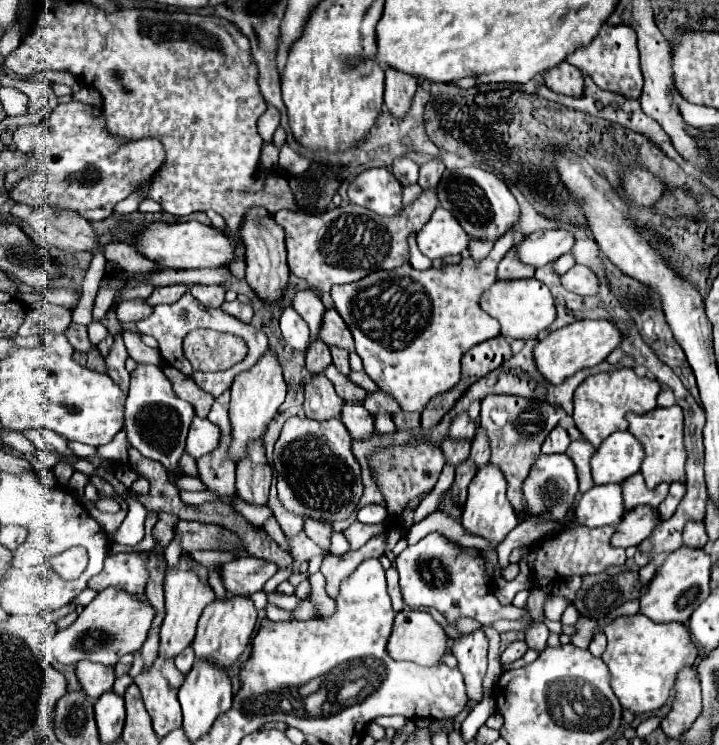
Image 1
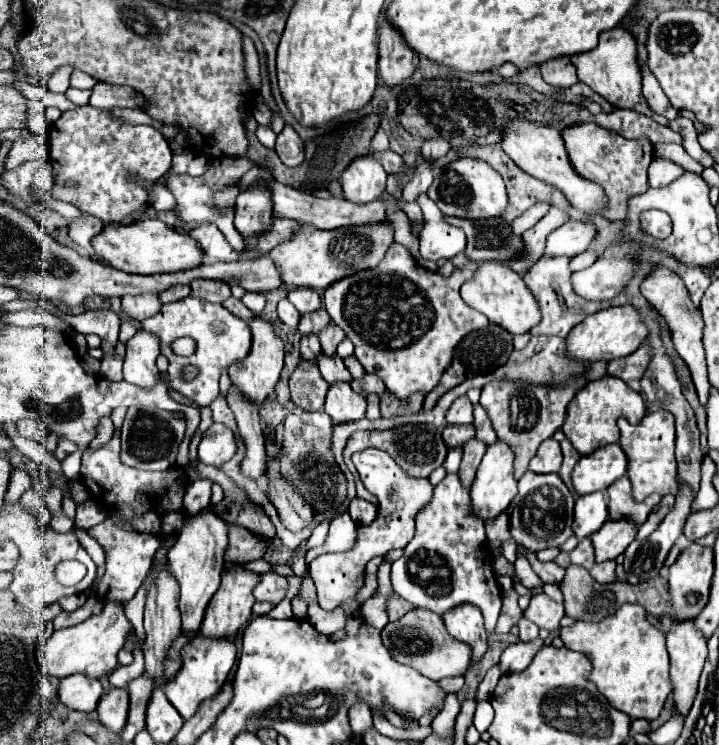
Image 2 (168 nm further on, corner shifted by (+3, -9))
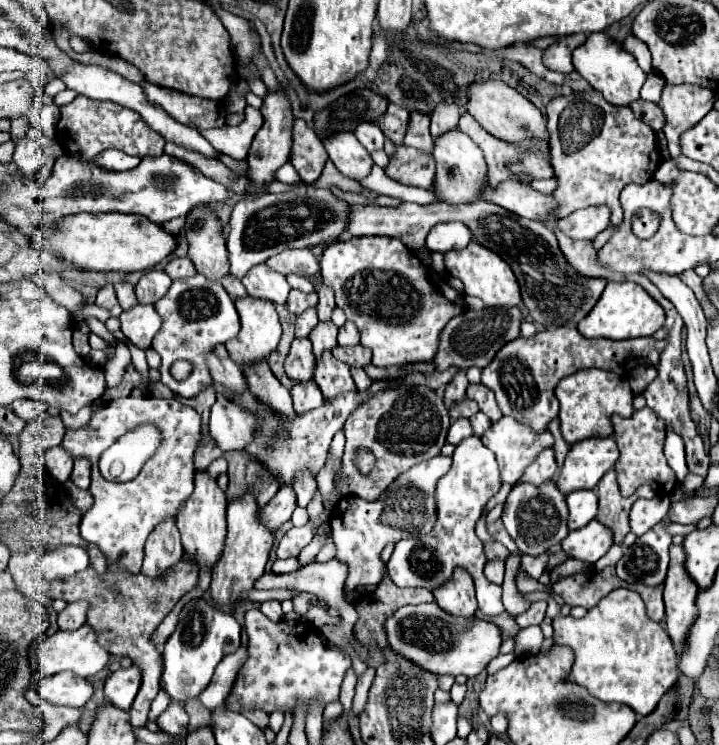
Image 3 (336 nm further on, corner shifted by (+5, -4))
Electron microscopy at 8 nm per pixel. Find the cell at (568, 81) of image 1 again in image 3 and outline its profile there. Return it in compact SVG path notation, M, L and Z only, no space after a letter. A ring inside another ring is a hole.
M559 39L557 43L549 45L543 51L543 65L551 71L559 71L559 73L567 75L573 71L571 53L573 53L573 49L569 47L569 39Z

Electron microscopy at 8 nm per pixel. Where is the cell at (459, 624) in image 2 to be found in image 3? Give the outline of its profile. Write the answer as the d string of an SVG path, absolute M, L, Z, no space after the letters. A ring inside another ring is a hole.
M459 569L455 571L453 579L445 583L443 587L437 587L433 591L435 601L441 609L445 609L453 617L463 617L463 619L473 619L477 611L477 599L475 599L475 589L473 581L467 575L467 571Z

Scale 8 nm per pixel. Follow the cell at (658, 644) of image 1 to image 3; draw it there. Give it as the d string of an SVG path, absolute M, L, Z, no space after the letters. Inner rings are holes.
M615 589L611 591L605 599L601 599L601 603L597 603L597 607L589 609L585 617L581 619L573 619L573 617L561 617L560 607L553 597L545 592L536 591L525 595L531 601L545 600L548 604L546 616L553 616L553 629L555 629L555 643L561 645L569 645L575 651L575 663L573 669L569 673L569 681L575 681L577 685L587 687L587 691L591 695L595 695L601 701L607 703L625 703L629 705L635 713L639 715L649 715L649 711L653 711L653 707L657 707L661 695L665 695L665 691L669 691L669 687L675 685L675 681L679 679L681 671L679 671L679 657L673 649L673 643L665 631L663 625L651 621L645 615L645 605L643 599L639 597L637 591L631 589Z

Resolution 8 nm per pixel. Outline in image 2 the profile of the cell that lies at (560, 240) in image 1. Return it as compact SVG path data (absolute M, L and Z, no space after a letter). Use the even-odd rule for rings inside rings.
M569 220L547 238L547 256L577 256L585 252L595 238L597 228L593 222Z

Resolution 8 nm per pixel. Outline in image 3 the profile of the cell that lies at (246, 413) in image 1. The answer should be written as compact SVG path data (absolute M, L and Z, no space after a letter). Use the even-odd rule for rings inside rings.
M243 297L243 299L235 301L235 307L237 307L237 313L241 317L241 331L225 347L227 347L233 363L237 363L239 367L251 367L253 363L265 361L273 351L277 351L277 345L281 341L281 323L279 323L279 317L277 317L273 303L253 299L253 297Z

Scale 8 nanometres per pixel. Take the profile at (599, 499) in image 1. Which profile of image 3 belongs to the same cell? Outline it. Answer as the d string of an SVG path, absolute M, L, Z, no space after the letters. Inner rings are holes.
M593 489L569 493L567 507L569 507L569 529L581 529L597 517L597 493Z

